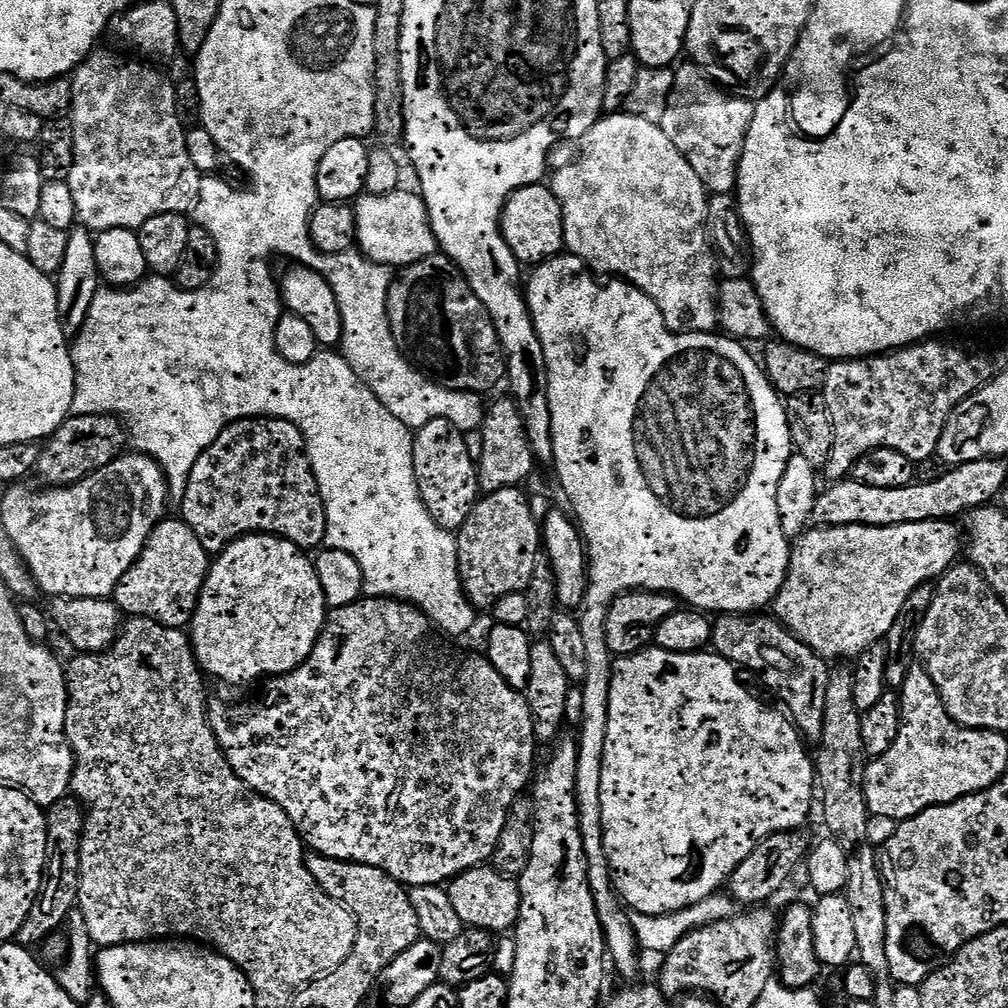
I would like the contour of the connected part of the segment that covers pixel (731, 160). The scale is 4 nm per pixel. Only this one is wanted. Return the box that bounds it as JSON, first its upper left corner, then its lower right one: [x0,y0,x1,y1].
[659,63,756,196]

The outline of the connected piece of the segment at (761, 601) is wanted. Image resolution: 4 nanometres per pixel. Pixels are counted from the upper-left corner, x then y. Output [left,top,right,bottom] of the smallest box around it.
[526,254,794,982]

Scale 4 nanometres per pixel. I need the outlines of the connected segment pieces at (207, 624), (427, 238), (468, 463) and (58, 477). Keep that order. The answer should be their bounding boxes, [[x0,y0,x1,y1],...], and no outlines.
[[190,534,330,688],[354,190,438,270],[414,420,481,533],[34,414,130,486]]

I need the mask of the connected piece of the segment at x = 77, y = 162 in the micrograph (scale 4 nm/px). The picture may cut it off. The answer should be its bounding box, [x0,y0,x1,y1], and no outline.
[66,50,202,234]

